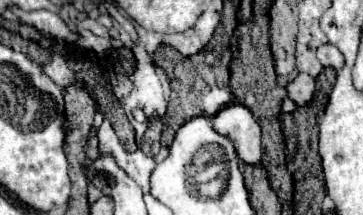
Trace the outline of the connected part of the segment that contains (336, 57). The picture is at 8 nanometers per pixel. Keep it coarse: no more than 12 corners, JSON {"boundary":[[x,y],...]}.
{"boundary":[[330,43],[316,55],[324,67],[336,71],[344,67],[344,55]]}

